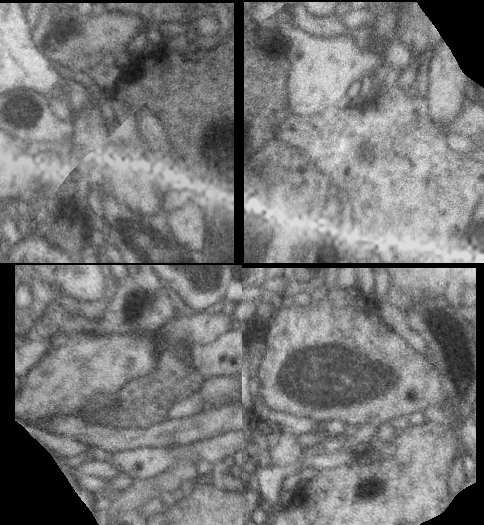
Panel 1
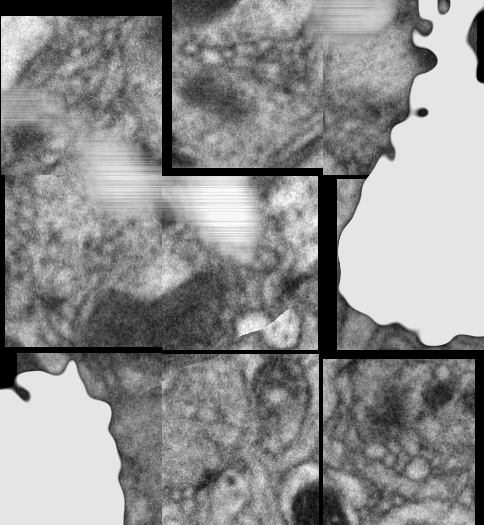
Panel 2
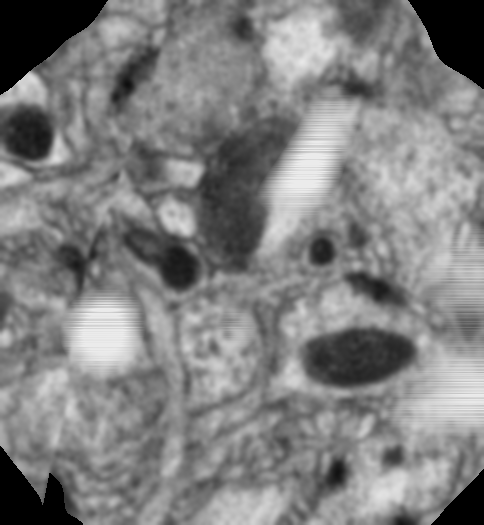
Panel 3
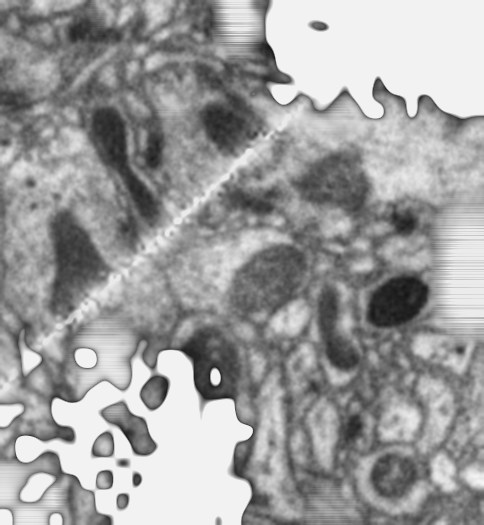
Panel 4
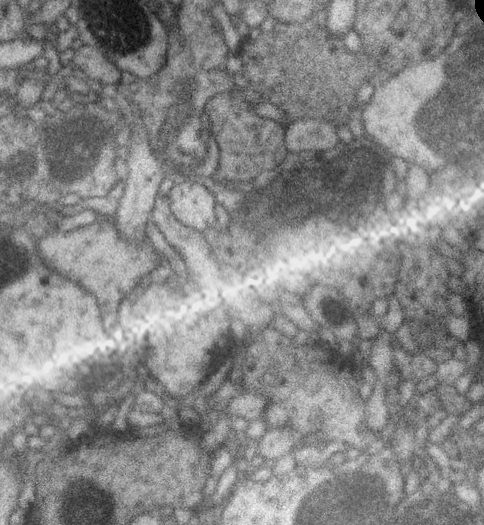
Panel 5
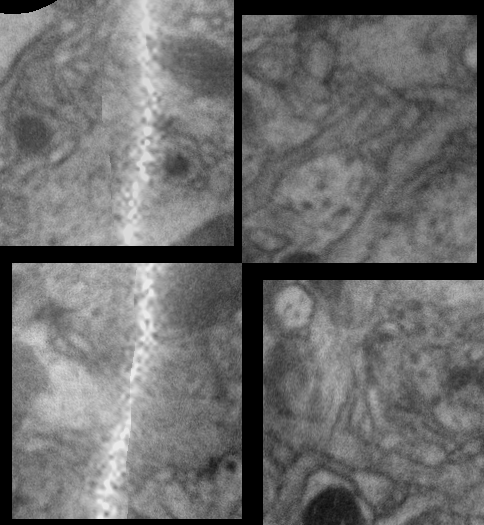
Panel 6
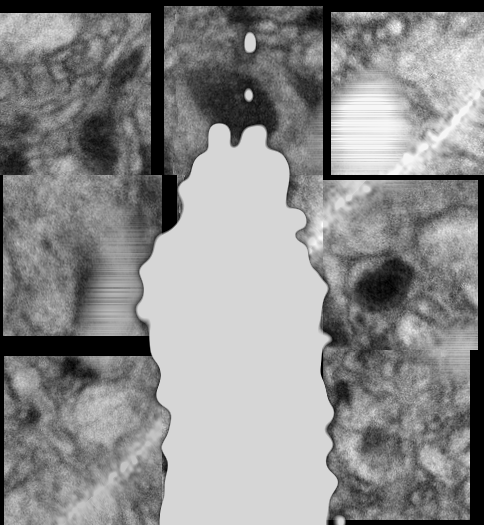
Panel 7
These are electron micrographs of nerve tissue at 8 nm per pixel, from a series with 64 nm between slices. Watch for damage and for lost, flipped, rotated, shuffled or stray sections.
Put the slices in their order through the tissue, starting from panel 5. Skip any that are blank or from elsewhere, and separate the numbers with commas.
5, 2, 6, 3, 1, 7, 4

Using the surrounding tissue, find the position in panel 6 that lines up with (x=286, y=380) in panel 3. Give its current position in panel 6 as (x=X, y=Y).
(x=288, y=131)

